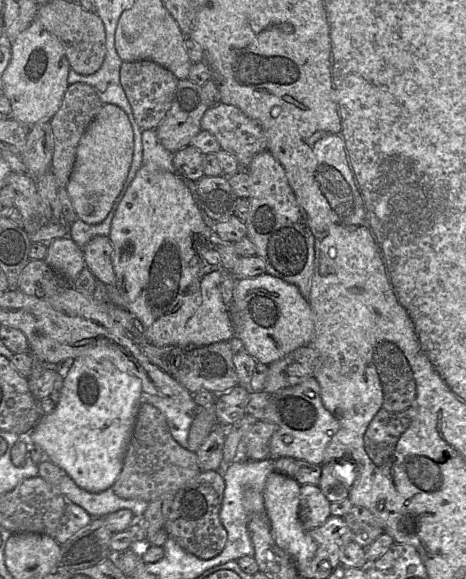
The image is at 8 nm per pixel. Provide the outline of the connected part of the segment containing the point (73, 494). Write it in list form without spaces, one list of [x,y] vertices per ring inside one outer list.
[[[68,475],[62,477],[59,488],[69,503],[82,507],[92,518],[101,518],[121,509],[128,509],[135,516],[143,515],[149,503],[145,500],[121,498],[112,488],[98,493],[86,491]]]

